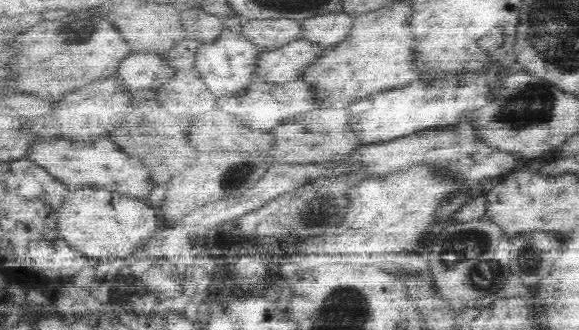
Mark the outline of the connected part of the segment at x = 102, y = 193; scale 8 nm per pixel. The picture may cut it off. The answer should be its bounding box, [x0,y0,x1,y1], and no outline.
[57,187,162,262]

